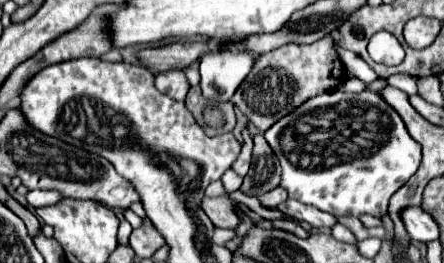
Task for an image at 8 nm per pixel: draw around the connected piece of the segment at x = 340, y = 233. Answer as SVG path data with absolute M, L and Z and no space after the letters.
M336 223L335 227L332 228L332 235L339 241L357 245L357 239L354 234L348 228L339 223Z

